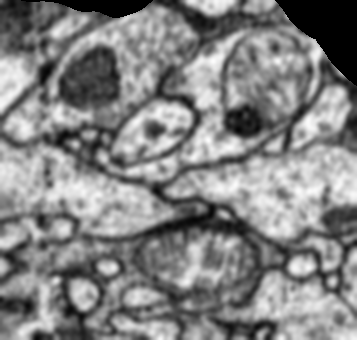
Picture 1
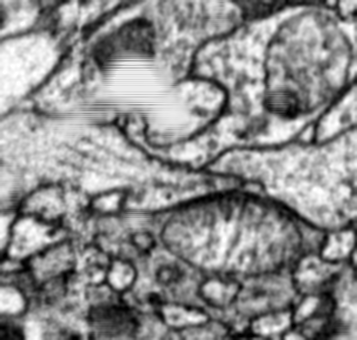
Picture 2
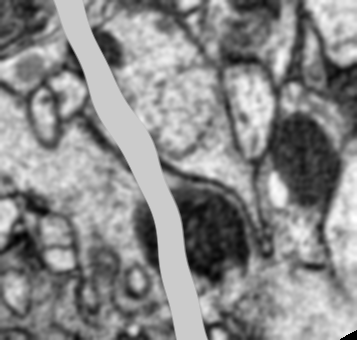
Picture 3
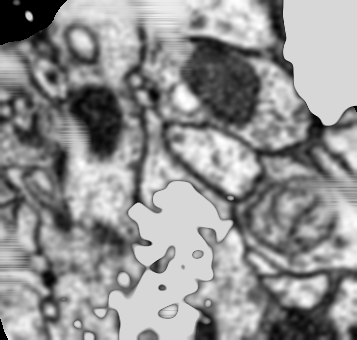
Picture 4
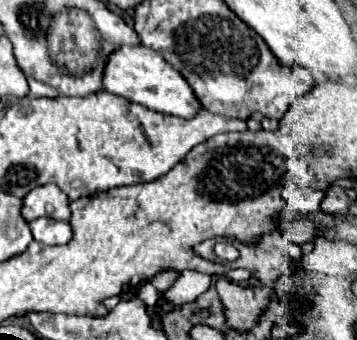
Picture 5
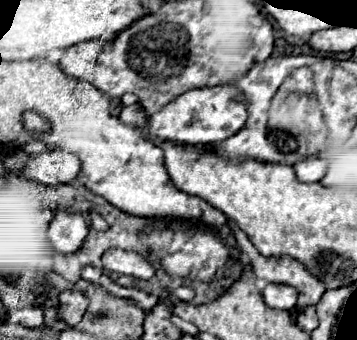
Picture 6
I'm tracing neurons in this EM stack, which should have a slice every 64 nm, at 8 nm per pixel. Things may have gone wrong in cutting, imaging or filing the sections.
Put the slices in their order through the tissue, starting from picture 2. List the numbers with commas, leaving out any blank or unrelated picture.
2, 1, 6, 4, 5, 3

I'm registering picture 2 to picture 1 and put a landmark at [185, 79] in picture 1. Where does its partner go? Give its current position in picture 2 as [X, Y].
[226, 57]

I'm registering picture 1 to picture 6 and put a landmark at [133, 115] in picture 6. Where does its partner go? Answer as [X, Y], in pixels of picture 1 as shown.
[96, 152]

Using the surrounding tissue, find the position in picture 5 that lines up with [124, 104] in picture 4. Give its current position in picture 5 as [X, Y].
[249, 142]

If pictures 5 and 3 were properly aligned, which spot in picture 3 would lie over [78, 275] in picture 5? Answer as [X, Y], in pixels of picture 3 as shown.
[18, 148]

